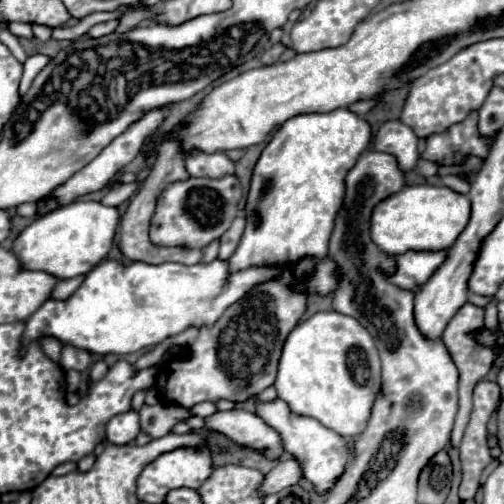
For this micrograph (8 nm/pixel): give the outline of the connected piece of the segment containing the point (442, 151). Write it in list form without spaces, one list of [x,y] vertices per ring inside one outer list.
[[[473,110],[463,122],[449,126],[445,132],[431,134],[421,158],[435,162],[437,166],[461,166],[469,156],[485,160],[493,138],[481,136],[477,120],[479,114],[477,110]]]

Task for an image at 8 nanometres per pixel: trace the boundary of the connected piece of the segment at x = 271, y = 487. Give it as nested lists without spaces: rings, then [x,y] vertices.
[[[295,458],[289,460],[281,460],[269,474],[265,474],[261,486],[259,486],[259,496],[269,496],[269,494],[277,494],[287,486],[293,486],[301,480],[301,468],[299,462]]]

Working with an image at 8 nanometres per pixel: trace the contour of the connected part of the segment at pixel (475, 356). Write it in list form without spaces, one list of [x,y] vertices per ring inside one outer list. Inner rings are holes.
[[[463,304],[457,314],[449,320],[445,332],[443,332],[443,342],[447,344],[457,368],[459,368],[459,412],[457,412],[457,418],[455,418],[455,428],[453,428],[453,434],[451,434],[451,446],[453,448],[459,448],[461,444],[461,438],[463,438],[463,432],[469,424],[469,414],[471,414],[471,408],[473,408],[473,402],[471,402],[471,396],[473,396],[473,388],[479,380],[483,380],[483,376],[493,368],[495,364],[495,352],[491,348],[483,348],[479,344],[475,344],[475,340],[471,338],[471,334],[483,326],[483,308],[477,308],[473,304]]]

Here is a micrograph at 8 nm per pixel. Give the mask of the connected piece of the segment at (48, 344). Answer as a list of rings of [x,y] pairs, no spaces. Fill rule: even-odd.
[[[43,338],[39,344],[41,344],[43,352],[45,352],[53,362],[59,362],[59,358],[61,358],[61,342],[59,342],[59,340],[55,340],[55,338]]]

